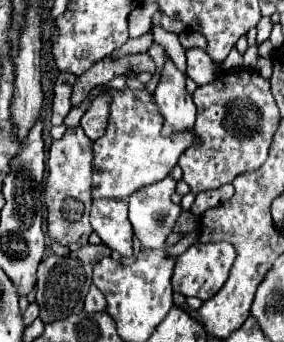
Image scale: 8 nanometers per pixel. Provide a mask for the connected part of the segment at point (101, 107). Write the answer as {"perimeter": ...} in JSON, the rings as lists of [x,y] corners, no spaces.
{"perimeter":[[[108,86],[100,90],[100,94],[92,100],[90,108],[84,112],[80,120],[80,126],[90,140],[98,140],[106,132],[106,122],[110,114],[110,92],[108,90],[110,90]]]}

